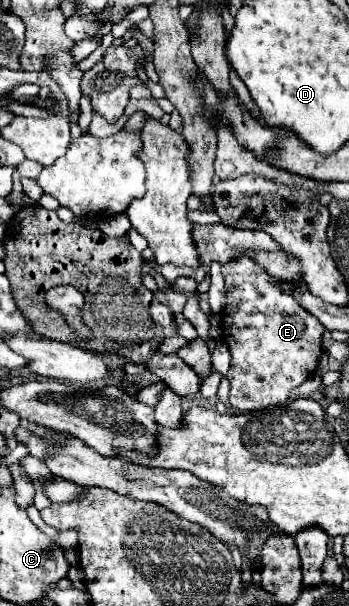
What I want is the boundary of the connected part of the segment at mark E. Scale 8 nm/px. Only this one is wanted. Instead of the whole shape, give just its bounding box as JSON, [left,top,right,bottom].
[221,255,325,413]

